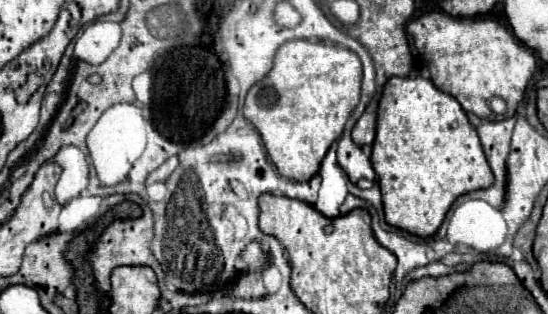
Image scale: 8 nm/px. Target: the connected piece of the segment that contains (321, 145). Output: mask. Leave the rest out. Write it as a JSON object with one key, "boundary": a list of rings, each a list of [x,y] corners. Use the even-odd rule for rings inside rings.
{"boundary":[[[294,39],[278,49],[272,71],[248,91],[244,103],[244,117],[252,121],[258,129],[262,143],[268,151],[268,159],[276,165],[282,177],[294,181],[310,181],[318,173],[326,151],[334,141],[340,139],[352,109],[360,101],[360,83],[362,63],[358,55],[346,47],[326,45],[322,41]]]}

